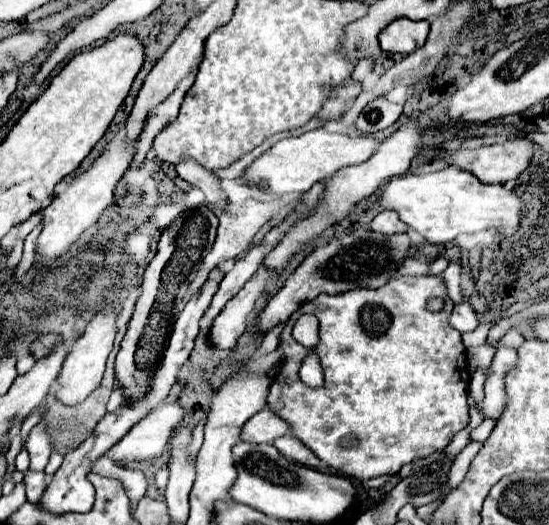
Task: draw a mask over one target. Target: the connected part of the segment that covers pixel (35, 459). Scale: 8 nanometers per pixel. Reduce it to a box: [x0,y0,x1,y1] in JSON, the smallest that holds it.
[26,419,52,471]

